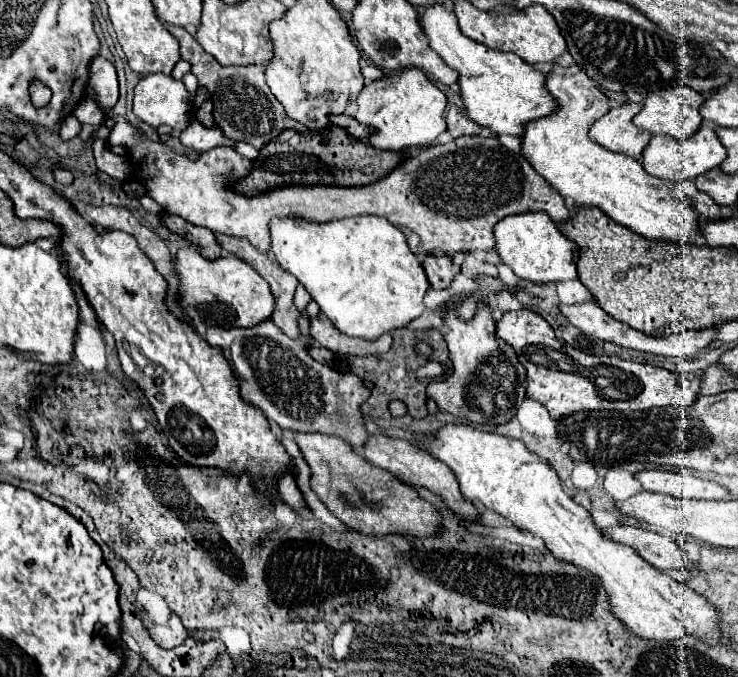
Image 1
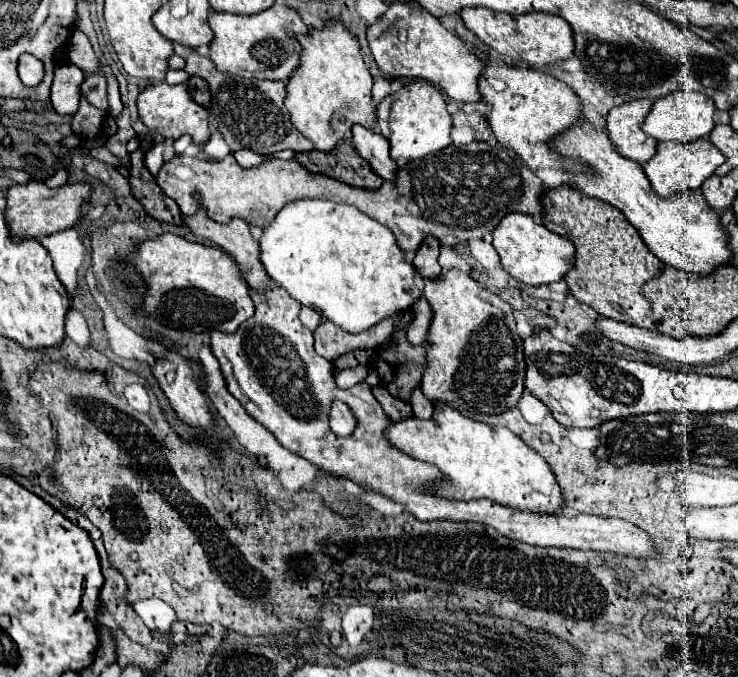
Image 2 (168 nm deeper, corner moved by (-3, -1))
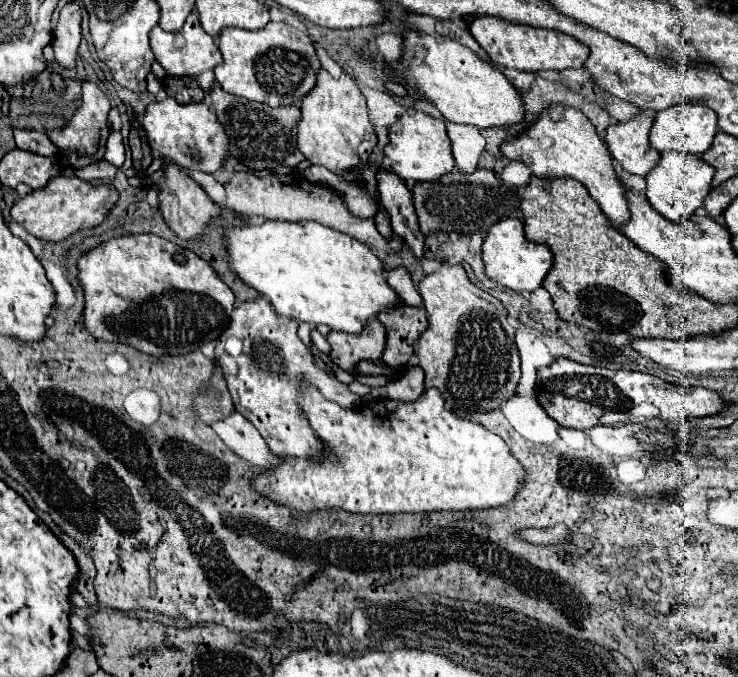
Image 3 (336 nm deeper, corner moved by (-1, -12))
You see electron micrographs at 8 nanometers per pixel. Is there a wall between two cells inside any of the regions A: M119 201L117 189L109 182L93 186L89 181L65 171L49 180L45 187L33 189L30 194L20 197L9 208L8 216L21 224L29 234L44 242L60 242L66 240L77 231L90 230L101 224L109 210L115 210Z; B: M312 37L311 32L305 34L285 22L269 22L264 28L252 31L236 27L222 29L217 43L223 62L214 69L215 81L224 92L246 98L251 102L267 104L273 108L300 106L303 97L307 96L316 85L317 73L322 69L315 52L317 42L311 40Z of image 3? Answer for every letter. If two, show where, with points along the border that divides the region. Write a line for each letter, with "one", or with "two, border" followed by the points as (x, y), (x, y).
A: one
B: one

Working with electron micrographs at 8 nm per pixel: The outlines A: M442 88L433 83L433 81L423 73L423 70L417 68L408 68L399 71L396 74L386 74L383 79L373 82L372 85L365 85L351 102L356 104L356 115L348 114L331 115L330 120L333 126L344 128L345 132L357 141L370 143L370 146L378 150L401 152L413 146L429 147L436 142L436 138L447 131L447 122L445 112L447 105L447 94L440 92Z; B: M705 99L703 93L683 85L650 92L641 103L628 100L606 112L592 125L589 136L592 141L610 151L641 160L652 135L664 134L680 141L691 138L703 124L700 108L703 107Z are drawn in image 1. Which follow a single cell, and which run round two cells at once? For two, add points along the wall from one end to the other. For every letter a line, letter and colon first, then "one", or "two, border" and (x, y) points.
A: two, border (352, 117), (372, 128), (373, 131), (369, 135), (367, 142)
B: two, border (641, 102), (641, 107), (633, 116), (632, 121), (638, 127), (652, 134)

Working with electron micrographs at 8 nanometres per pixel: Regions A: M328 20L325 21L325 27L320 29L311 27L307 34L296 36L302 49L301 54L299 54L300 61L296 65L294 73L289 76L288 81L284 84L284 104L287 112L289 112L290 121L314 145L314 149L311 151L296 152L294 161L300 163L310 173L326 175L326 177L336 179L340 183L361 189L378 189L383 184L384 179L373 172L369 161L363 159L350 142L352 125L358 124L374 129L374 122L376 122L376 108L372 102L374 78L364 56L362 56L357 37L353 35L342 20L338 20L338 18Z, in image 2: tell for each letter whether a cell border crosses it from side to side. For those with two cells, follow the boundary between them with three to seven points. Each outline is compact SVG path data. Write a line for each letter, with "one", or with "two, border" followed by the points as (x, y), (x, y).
A: two, border (349, 142), (342, 139), (329, 151), (314, 148)

